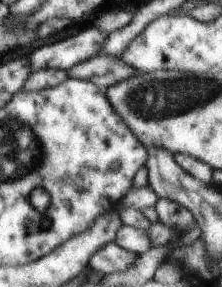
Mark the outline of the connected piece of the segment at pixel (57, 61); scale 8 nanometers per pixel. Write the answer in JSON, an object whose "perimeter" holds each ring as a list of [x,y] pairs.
{"perimeter":[[[85,26],[78,34],[51,40],[33,52],[28,53],[32,71],[54,69],[67,71],[83,60],[100,52],[106,36],[97,28]]]}

